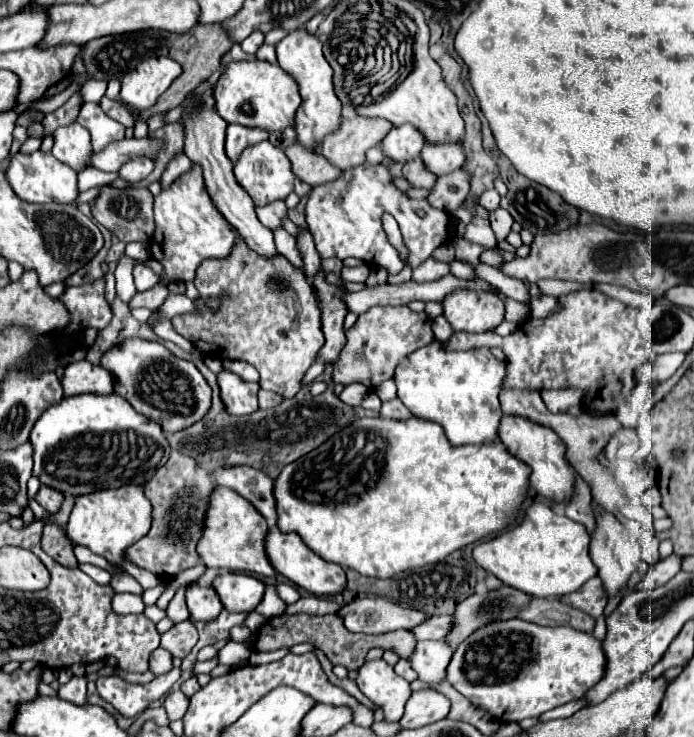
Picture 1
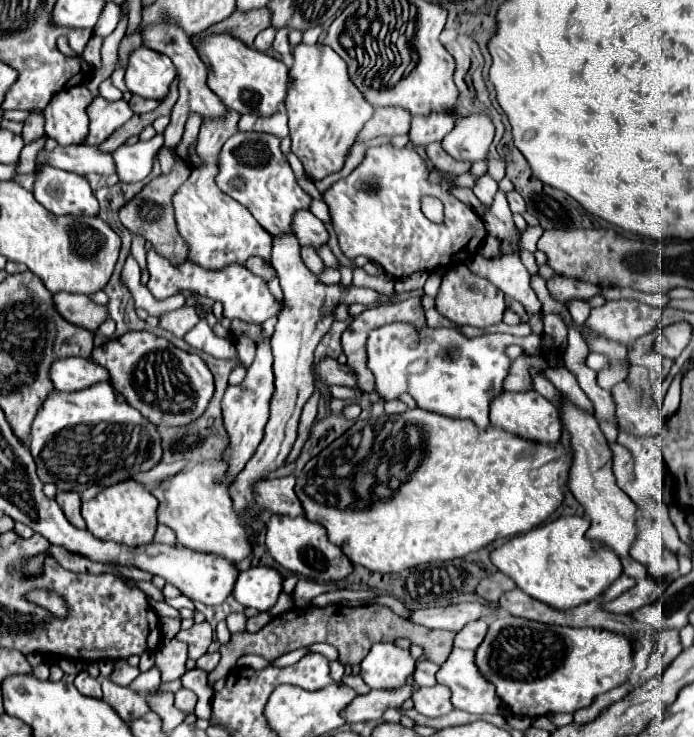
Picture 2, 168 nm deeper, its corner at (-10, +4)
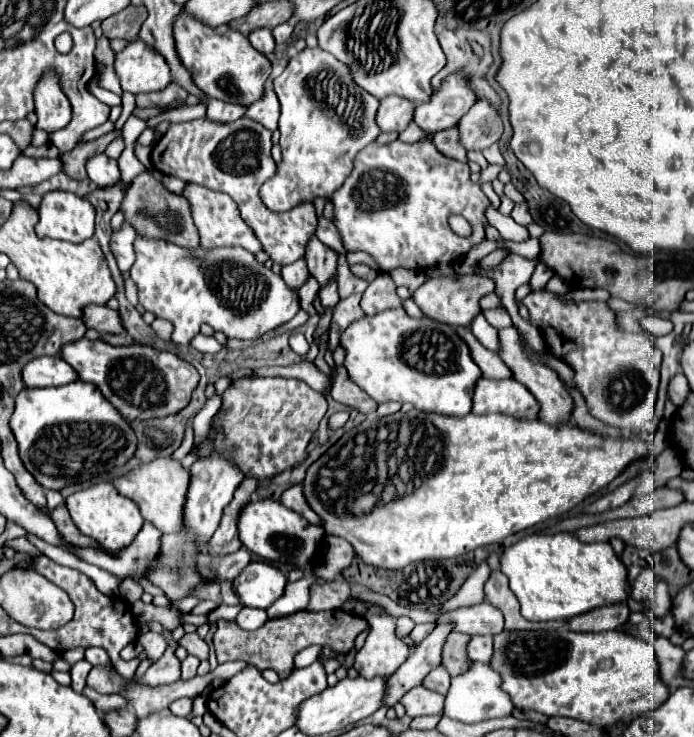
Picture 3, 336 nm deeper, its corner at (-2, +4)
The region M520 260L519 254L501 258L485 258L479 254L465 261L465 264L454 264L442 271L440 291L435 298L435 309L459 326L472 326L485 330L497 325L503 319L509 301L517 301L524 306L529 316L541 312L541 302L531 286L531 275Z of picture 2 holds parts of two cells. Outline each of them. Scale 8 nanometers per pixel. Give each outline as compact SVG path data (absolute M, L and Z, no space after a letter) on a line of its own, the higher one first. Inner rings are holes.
M472 254L465 261L465 265L475 275L488 279L501 289L508 301L521 303L529 316L541 312L541 302L531 286L531 275L520 260L519 254L497 259Z
M454 264L442 271L440 291L435 298L435 309L459 326L472 326L485 330L497 325L503 319L503 313L508 308L508 299L501 289L484 277L475 275L465 264Z

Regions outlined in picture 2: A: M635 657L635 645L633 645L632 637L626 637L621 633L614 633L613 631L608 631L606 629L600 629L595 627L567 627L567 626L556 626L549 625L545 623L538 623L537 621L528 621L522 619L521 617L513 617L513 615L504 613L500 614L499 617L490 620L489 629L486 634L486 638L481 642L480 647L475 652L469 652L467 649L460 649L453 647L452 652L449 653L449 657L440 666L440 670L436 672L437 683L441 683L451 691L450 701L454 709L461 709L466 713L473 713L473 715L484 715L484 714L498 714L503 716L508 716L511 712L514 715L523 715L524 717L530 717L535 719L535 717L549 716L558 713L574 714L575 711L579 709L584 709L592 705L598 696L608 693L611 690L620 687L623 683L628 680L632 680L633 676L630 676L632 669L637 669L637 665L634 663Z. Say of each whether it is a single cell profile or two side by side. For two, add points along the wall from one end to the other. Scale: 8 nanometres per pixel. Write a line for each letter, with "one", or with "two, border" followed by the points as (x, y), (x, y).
A: two, border (475, 652), (474, 662), (479, 672), (493, 684), (497, 696), (511, 711)

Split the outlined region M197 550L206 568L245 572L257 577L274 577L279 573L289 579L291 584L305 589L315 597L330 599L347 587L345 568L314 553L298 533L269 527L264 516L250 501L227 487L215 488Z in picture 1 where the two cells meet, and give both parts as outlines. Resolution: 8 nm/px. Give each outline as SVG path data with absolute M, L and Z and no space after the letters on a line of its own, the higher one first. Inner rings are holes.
M216 486L206 512L203 537L197 546L200 561L206 568L233 572L245 572L257 577L277 576L265 551L266 537L270 531L264 516L254 508L246 498L239 496L232 489Z
M271 527L266 537L265 551L271 565L274 565L277 574L283 575L290 583L305 589L315 597L331 598L342 593L347 587L345 568L338 563L324 560L322 556L314 553L296 532L281 531L279 527Z

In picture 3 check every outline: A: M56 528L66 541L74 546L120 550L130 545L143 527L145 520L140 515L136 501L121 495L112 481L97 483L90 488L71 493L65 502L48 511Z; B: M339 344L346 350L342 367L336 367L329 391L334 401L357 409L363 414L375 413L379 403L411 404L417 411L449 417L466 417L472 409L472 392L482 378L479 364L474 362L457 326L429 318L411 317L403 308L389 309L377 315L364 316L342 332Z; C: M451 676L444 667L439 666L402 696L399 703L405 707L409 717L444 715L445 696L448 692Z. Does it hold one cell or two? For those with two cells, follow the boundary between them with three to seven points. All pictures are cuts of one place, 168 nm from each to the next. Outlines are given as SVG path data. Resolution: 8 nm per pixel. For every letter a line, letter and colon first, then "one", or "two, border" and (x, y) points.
A: two, border (65, 501), (65, 507), (72, 522), (101, 547)
B: two, border (342, 367), (359, 386), (378, 403)
C: two, border (420, 684), (436, 690), (444, 696)

